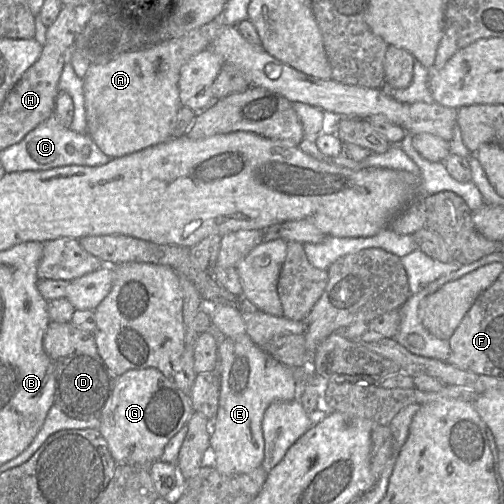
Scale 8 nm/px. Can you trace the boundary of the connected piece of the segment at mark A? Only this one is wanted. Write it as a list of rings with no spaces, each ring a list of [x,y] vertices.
[[[223,13],[221,17],[217,17],[179,38],[140,49],[132,49],[105,63],[89,65],[83,78],[87,133],[105,155],[112,159],[119,158],[172,138],[173,123],[182,107],[178,87],[180,71],[192,57],[211,47],[217,31],[222,25],[224,25]]]

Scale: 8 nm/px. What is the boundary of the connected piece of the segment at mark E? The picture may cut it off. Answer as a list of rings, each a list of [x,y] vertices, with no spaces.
[[[247,335],[240,339],[221,337],[218,339],[219,405],[211,421],[210,462],[224,475],[248,473],[262,465],[264,460],[264,438],[262,420],[268,406],[275,401],[297,399],[297,381],[293,369],[282,365],[256,345]]]

